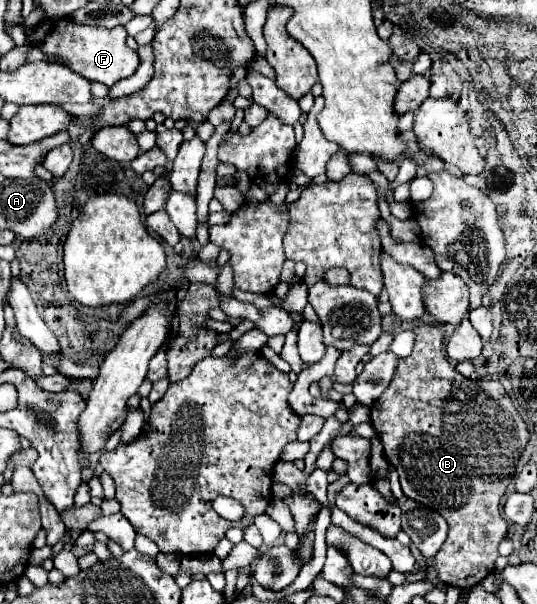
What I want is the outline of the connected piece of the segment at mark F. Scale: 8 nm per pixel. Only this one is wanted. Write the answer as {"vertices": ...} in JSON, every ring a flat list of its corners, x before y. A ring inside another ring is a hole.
{"vertices":[[68,17,62,19,44,19,42,25,30,31,28,41,36,47,40,47,44,53,52,57,60,57,64,65,68,65,72,71,82,75,88,81,98,81,108,87,112,87,116,81,130,77,138,69,138,53,126,45,126,29,114,27,88,27,88,25,74,25]]}

